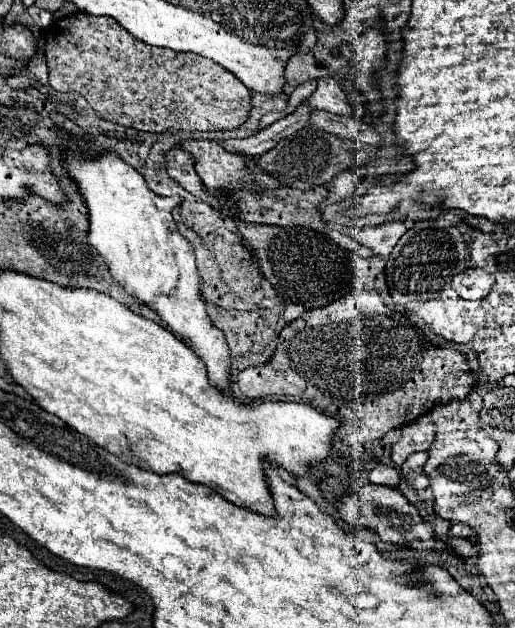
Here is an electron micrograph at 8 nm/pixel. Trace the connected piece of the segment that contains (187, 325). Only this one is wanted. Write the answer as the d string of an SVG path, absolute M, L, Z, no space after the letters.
M66 152L66 164L80 186L80 192L86 200L86 206L90 210L90 232L88 232L88 244L96 248L96 252L106 260L112 278L120 282L126 292L134 294L140 302L144 302L148 308L152 308L160 320L168 326L170 332L174 332L178 338L186 340L188 346L206 362L208 378L210 382L226 390L230 382L230 350L224 340L224 334L214 328L214 324L208 320L206 306L202 302L202 290L200 290L200 276L194 262L194 246L178 232L174 220L172 220L172 208L178 204L178 196L164 198L154 194L144 178L124 164L116 154L104 152L100 158L84 158L80 152Z

